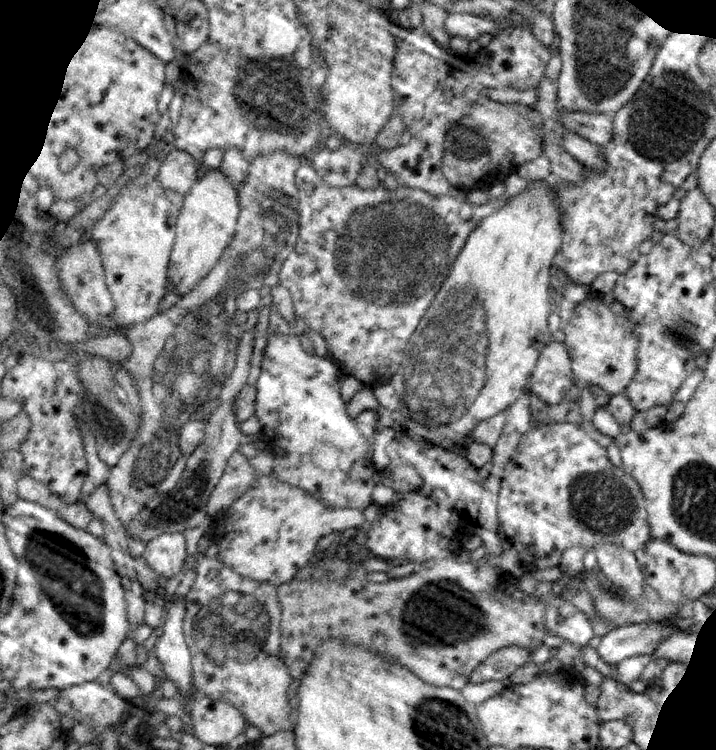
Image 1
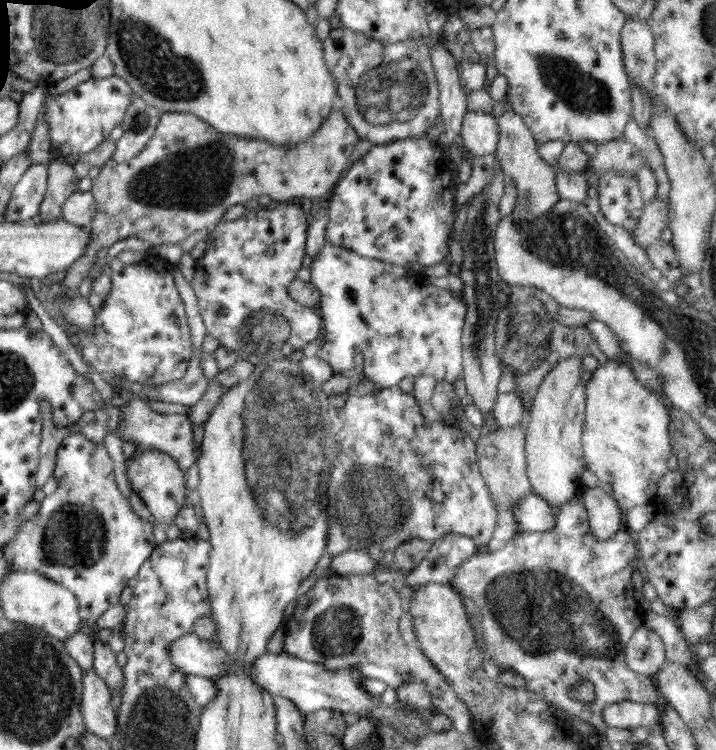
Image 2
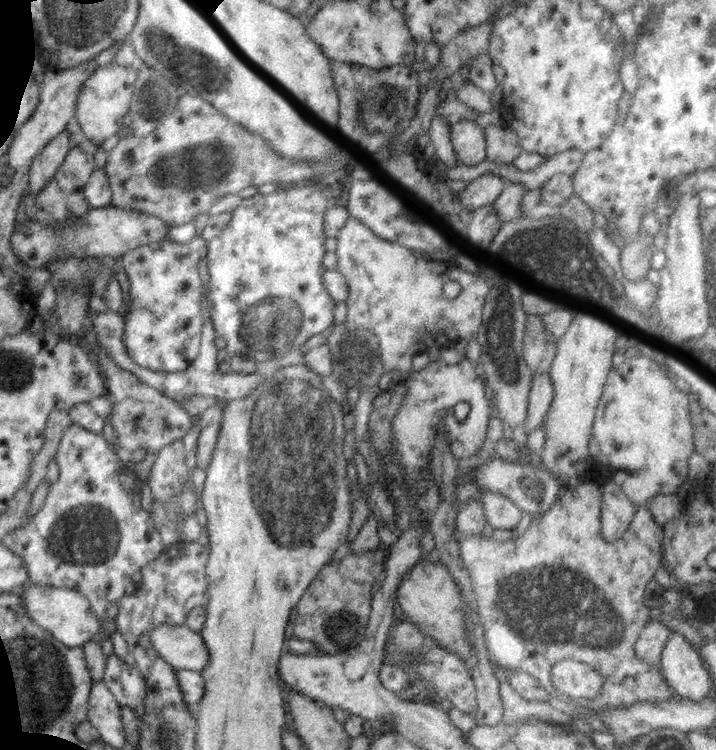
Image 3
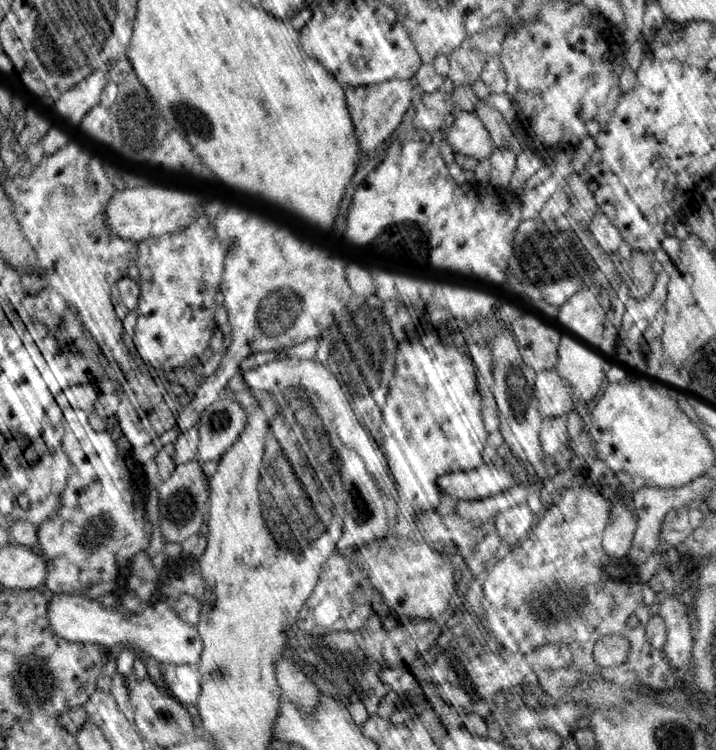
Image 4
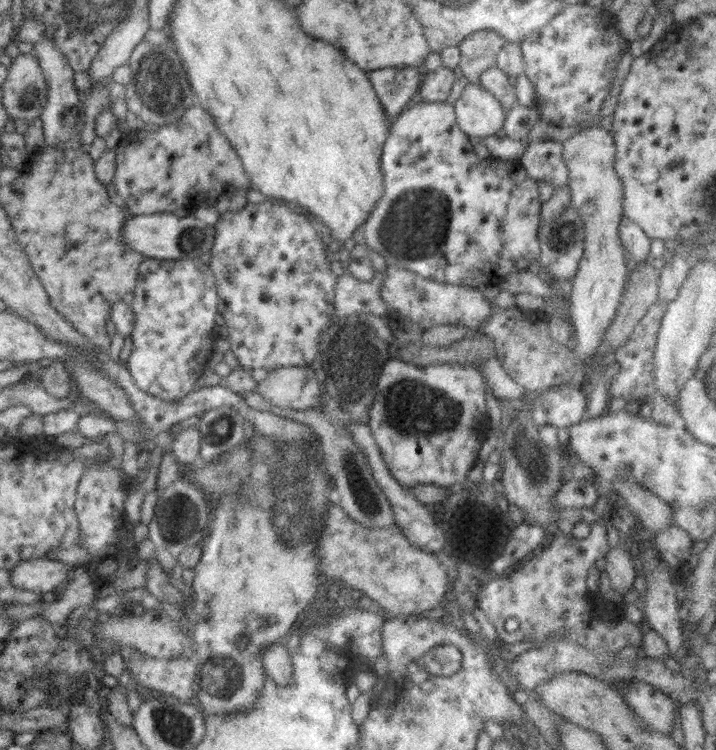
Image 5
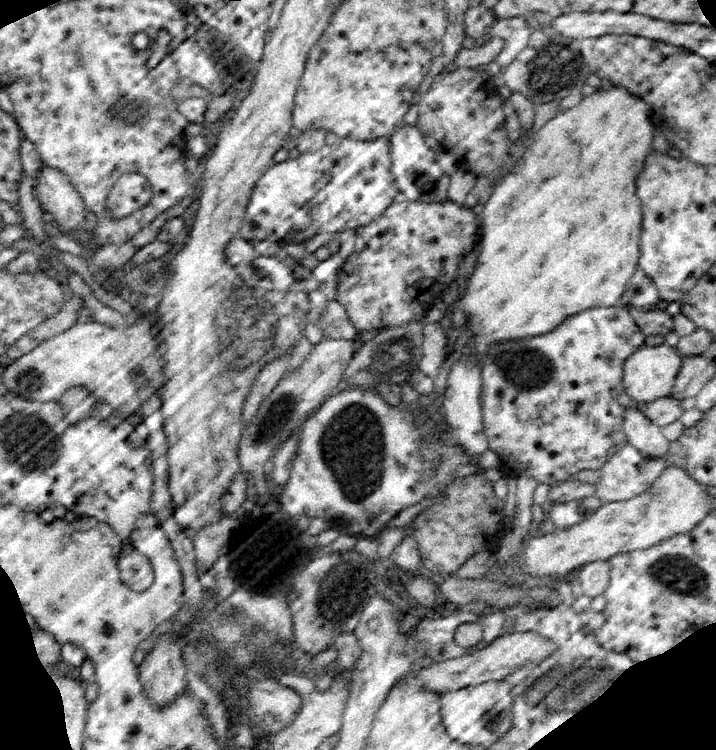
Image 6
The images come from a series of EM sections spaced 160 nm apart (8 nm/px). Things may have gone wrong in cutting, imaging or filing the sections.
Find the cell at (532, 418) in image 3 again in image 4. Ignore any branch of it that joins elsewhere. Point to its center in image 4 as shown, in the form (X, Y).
(554, 397)

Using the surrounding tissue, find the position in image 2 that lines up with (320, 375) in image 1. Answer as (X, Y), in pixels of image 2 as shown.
(394, 362)

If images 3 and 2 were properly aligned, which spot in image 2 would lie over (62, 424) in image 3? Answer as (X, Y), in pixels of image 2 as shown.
(58, 429)

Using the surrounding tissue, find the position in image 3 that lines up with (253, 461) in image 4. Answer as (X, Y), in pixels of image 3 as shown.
(251, 467)

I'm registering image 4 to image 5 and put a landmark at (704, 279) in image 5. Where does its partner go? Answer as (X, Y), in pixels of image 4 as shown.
(699, 288)

